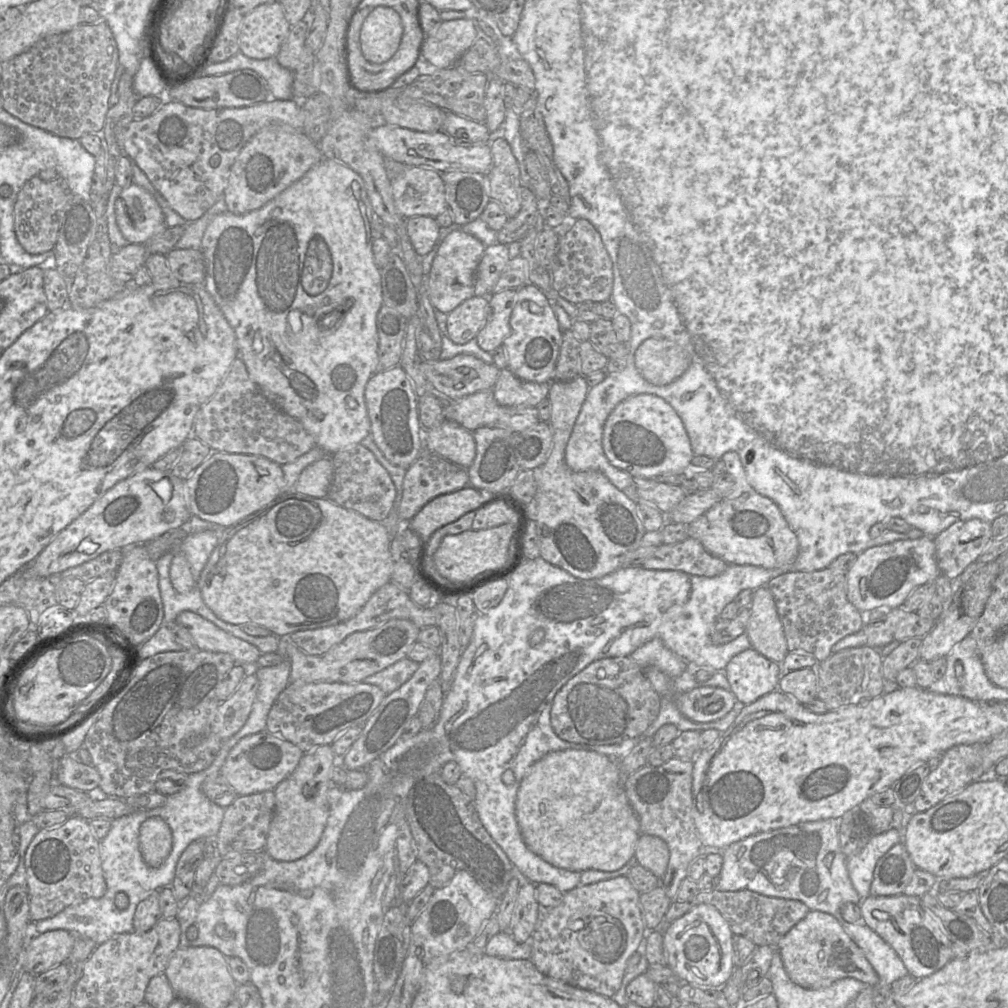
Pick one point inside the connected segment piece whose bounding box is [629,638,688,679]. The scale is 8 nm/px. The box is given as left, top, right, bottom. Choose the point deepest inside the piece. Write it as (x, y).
(654, 653)

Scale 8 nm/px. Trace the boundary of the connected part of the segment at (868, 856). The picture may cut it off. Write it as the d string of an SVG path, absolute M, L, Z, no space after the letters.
M889 828L881 834L872 834L859 852L847 858L849 877L861 899L871 895L876 864L890 848L901 842L901 830L903 829Z

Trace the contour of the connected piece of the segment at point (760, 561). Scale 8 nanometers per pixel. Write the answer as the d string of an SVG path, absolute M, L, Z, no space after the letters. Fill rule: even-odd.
M726 452L721 460L726 470L734 477L734 486L718 503L688 524L689 537L700 541L709 553L722 559L728 565L754 565L767 569L790 567L798 556L799 541L779 506L770 498L758 493L749 484L745 469L736 452Z

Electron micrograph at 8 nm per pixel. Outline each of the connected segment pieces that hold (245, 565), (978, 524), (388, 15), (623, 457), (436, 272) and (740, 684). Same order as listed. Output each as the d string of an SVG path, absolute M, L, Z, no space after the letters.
M284 493L263 510L230 527L220 528L218 543L197 580L197 587L201 591L203 601L214 614L231 624L253 623L269 629L272 634L278 637L300 630L322 628L346 621L356 615L376 590L391 581L393 559L390 544L390 534L382 522L371 520L355 510L340 506L328 497L299 499L293 497L292 493Z
M973 518L953 523L934 537L940 572L955 580L992 540L991 523Z
M375 7L363 22L360 31L360 49L372 64L388 61L397 51L402 38L402 24L391 7Z
M654 394L632 395L612 410L603 427L602 447L609 462L632 477L652 478L692 469L690 462L694 454L681 418L669 403Z
M453 231L445 238L427 276L428 296L435 310L448 314L463 301L475 295L476 271L485 248L476 237L463 231Z
M753 648L735 655L724 673L736 701L745 705L778 689L780 666Z

